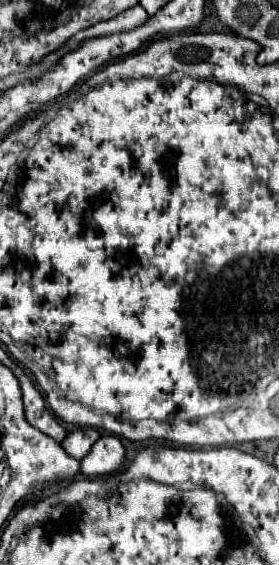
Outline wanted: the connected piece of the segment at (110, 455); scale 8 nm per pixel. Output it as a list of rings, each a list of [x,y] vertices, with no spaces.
[[[102,435],[90,449],[88,457],[80,461],[80,471],[86,477],[108,475],[124,465],[124,447],[116,435]]]

